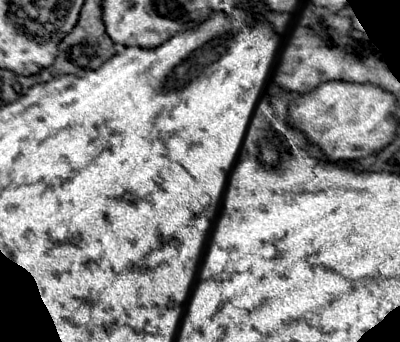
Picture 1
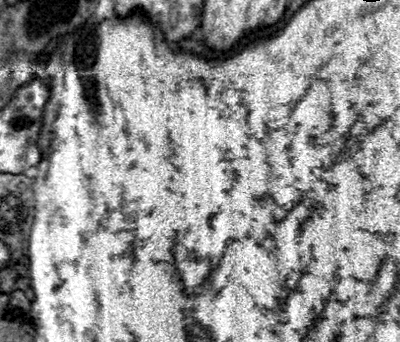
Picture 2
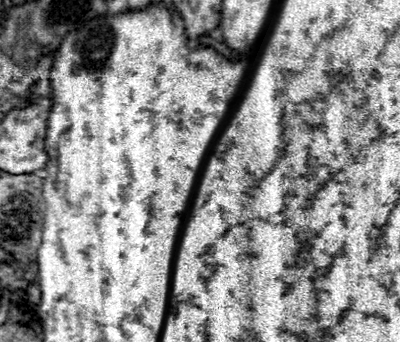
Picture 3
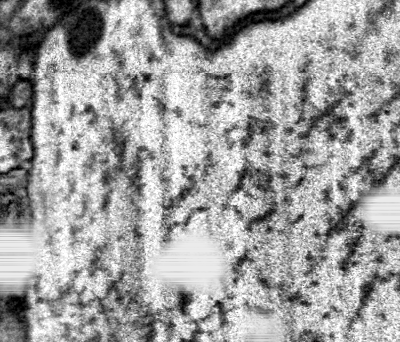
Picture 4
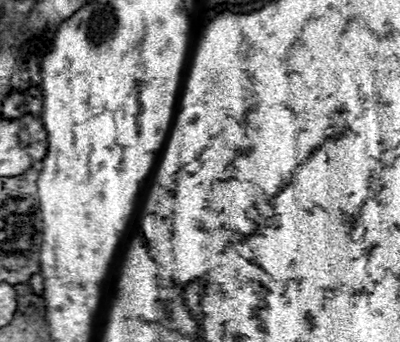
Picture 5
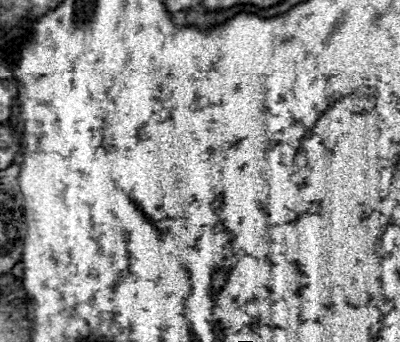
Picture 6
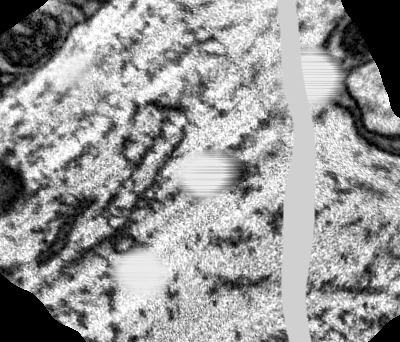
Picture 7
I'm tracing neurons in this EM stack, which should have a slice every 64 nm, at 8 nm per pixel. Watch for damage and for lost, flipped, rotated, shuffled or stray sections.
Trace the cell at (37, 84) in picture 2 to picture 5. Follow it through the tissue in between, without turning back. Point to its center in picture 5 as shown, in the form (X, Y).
(7, 149)

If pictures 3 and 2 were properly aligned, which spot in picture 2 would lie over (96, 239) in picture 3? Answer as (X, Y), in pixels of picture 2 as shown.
(83, 238)

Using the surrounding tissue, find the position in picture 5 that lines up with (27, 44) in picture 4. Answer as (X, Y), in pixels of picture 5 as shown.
(43, 47)

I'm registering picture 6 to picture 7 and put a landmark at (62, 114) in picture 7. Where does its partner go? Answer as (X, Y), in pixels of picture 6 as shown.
(78, 241)

